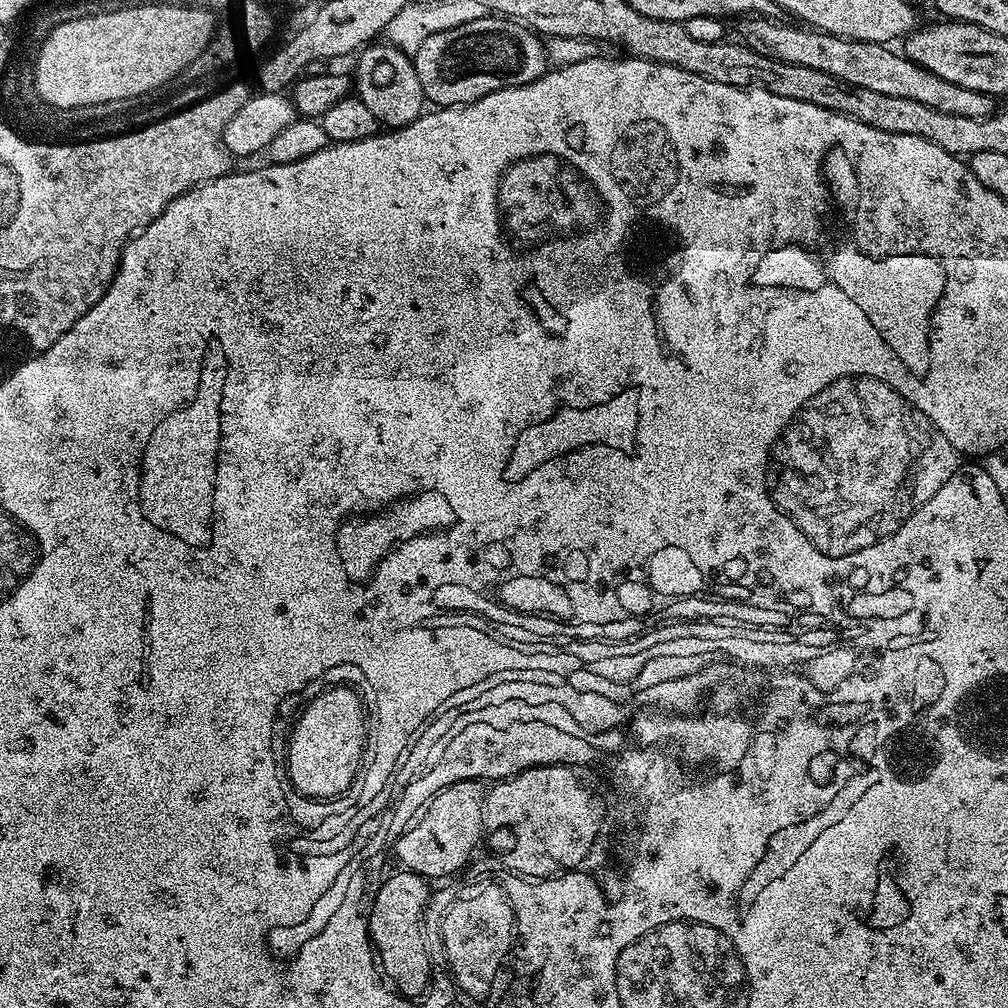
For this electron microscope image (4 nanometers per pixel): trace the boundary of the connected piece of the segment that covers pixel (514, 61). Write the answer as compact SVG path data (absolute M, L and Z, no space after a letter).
M486 14L474 22L466 22L466 26L454 26L454 30L430 34L430 38L418 46L414 63L418 70L418 82L422 82L425 101L432 103L433 100L433 105L442 108L473 104L478 98L486 98L486 94L494 94L503 88L526 86L543 76L549 67L545 45L537 33L523 23L495 14Z

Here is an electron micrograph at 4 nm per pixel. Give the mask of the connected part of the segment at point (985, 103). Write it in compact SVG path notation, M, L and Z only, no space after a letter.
M752 18L744 28L743 43L758 54L766 54L775 60L790 62L798 66L810 66L810 70L822 70L822 74L834 74L847 84L866 86L881 94L891 94L897 98L910 98L913 102L922 102L930 110L942 110L942 114L958 114L962 118L986 118L998 107L997 97L987 96L978 90L966 90L966 86L954 86L938 74L930 74L918 66L895 47L861 40L843 40L841 36L831 36L828 32L811 30L806 26L795 28L774 20Z

